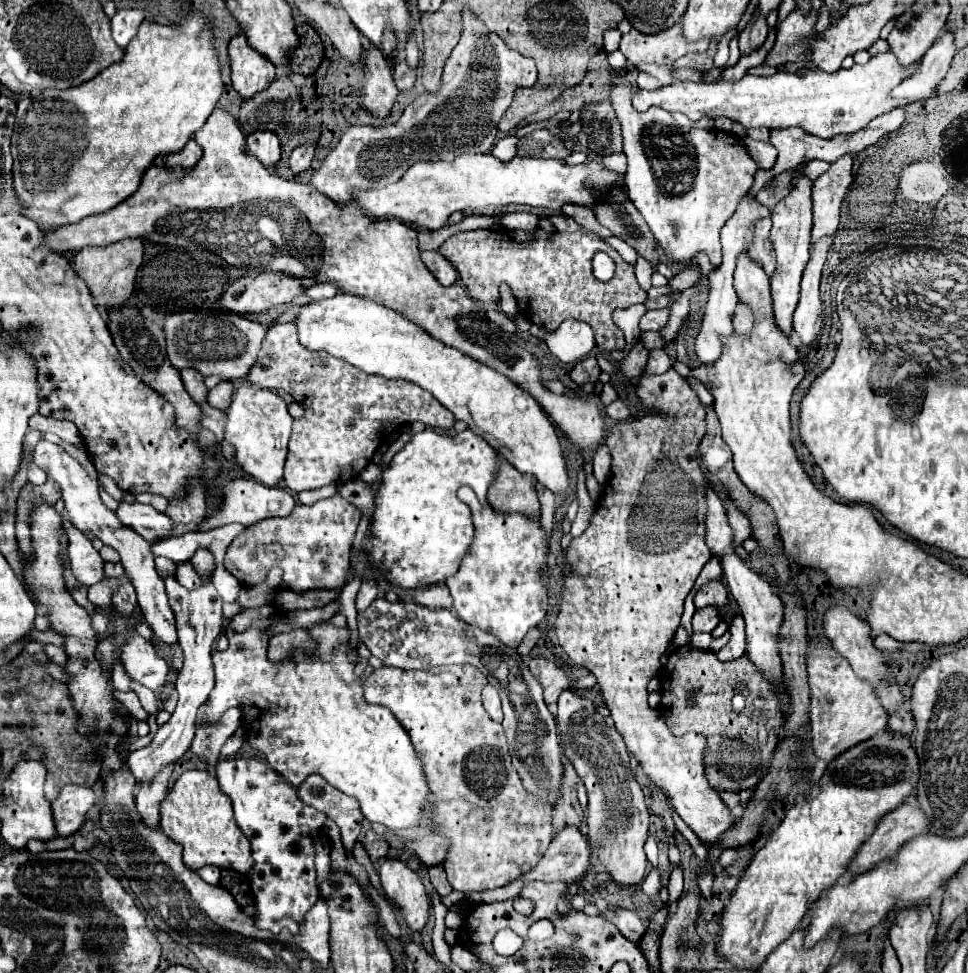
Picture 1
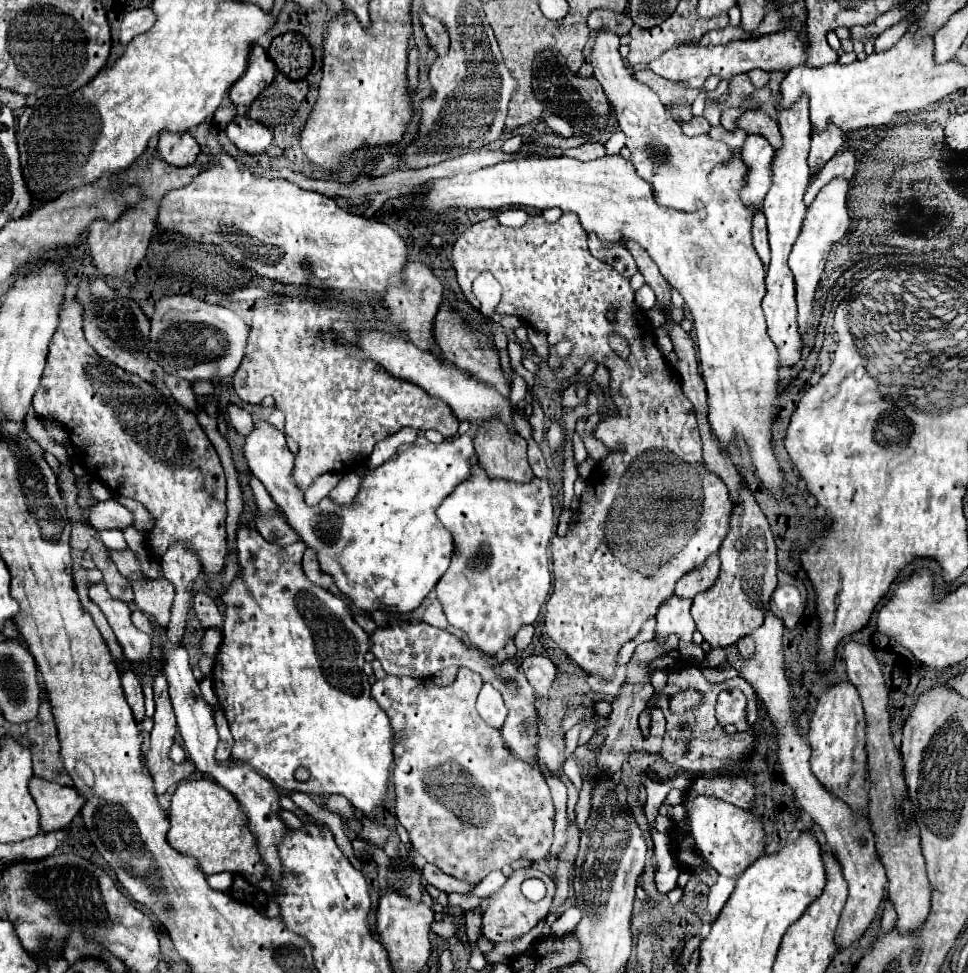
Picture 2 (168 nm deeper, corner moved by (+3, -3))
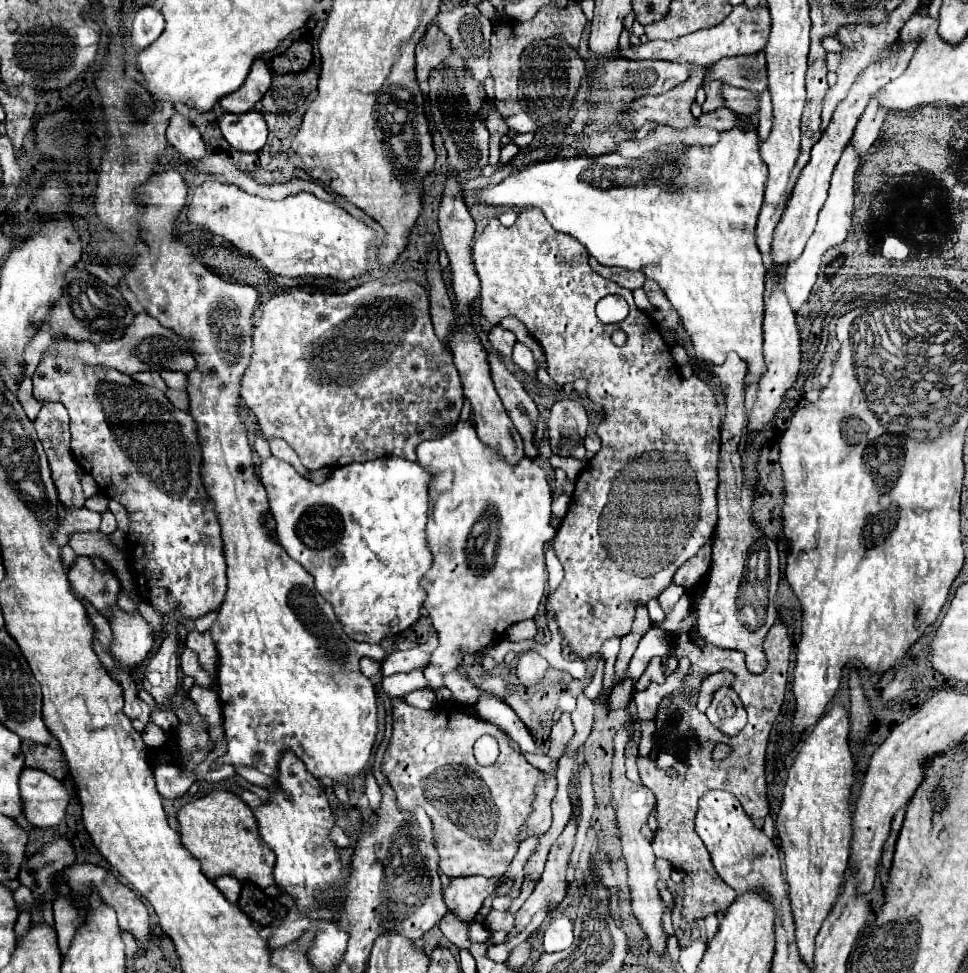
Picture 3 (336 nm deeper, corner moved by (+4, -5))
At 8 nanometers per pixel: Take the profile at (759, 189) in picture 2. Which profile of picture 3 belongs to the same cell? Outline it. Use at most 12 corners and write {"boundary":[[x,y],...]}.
{"boundary":[[770,92],[760,94],[758,136],[766,140],[772,128]]}

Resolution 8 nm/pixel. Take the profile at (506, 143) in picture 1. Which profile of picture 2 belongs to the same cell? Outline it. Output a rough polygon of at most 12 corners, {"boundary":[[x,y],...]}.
{"boundary":[[519,134],[501,144],[501,152],[517,154],[521,148]]}

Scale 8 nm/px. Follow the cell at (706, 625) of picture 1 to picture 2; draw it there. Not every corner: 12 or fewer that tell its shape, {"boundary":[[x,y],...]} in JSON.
{"boundary":[[749,488],[691,616],[713,648],[763,624],[775,542]]}

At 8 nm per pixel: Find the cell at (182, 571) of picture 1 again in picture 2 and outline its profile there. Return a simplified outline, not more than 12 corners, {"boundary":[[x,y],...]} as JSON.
{"boundary":[[205,592],[193,594],[203,628],[221,628],[223,616]]}

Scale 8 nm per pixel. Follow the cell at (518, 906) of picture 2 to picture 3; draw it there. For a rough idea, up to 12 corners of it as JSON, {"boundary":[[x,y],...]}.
{"boundary":[[492,910],[484,918],[490,932],[510,932],[514,916],[510,912]]}

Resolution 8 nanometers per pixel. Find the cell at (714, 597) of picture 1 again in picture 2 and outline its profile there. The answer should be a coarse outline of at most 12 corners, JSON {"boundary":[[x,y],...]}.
{"boundary":[[711,554],[675,586],[679,598],[707,592],[719,576],[719,556]]}

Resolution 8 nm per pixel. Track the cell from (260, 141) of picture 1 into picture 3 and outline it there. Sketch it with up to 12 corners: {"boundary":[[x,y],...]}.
{"boundary":[[260,112],[224,114],[220,130],[240,152],[258,152],[268,128]]}

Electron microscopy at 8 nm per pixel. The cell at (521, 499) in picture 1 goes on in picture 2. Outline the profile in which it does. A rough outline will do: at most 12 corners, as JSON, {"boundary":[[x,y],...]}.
{"boundary":[[503,426],[475,432],[479,466],[489,478],[527,484],[527,442]]}

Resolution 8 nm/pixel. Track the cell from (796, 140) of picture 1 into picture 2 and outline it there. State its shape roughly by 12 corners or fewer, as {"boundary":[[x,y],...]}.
{"boundary":[[747,110],[737,126],[765,136],[771,146],[781,144],[779,124],[763,110]]}

